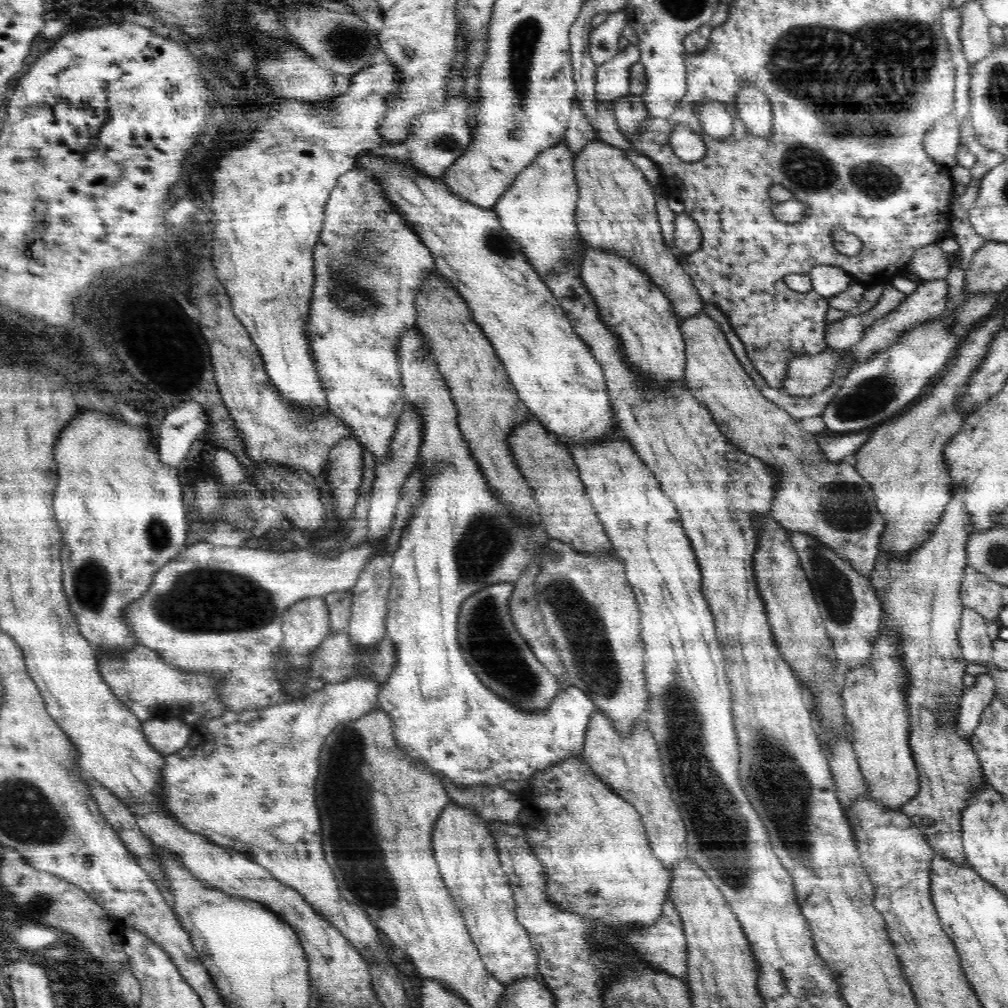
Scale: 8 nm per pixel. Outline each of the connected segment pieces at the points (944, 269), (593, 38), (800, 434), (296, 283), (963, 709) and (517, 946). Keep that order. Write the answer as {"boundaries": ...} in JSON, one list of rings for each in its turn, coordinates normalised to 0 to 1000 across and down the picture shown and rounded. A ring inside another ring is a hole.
{"boundaries":[[[[932,242],[909,248],[898,266],[903,272],[911,274],[914,281],[925,280],[925,278],[939,278],[940,270],[942,270],[938,251],[933,247]]],[[[619,10],[603,14],[602,19],[586,30],[584,53],[592,65],[600,64],[607,60],[613,51],[613,40],[617,38],[617,30],[622,24]]],[[[692,311],[688,315],[683,315],[683,317],[677,319],[676,329],[679,331],[679,340],[681,340],[681,359],[679,375],[680,383],[687,388],[687,392],[690,397],[694,398],[698,403],[702,404],[705,412],[709,416],[709,420],[714,424],[715,430],[719,433],[723,438],[730,444],[735,446],[738,450],[743,450],[752,456],[755,456],[760,462],[763,462],[772,473],[772,485],[769,486],[767,499],[765,502],[765,512],[768,516],[774,519],[775,523],[778,523],[781,527],[792,528],[796,530],[805,530],[808,534],[811,534],[815,540],[818,540],[821,544],[825,545],[825,548],[832,550],[837,556],[840,556],[845,563],[848,563],[849,567],[863,572],[868,563],[868,558],[871,553],[871,540],[873,540],[873,530],[877,528],[877,513],[873,511],[872,506],[869,505],[869,495],[867,495],[867,489],[865,484],[861,481],[861,478],[857,476],[855,471],[848,465],[847,458],[845,456],[835,456],[830,459],[825,459],[817,453],[813,441],[812,441],[812,435],[810,431],[804,430],[796,424],[794,417],[786,415],[786,412],[774,405],[771,401],[763,398],[751,385],[745,373],[739,368],[736,360],[728,353],[728,349],[720,336],[718,329],[714,326],[714,322],[708,318],[708,316],[702,314],[700,311]]],[[[385,60],[369,63],[363,68],[352,72],[351,75],[353,75],[353,77],[348,79],[349,85],[347,85],[347,89],[343,89],[343,93],[337,93],[337,97],[327,98],[325,103],[321,103],[321,107],[319,107],[319,101],[310,101],[310,103],[315,102],[315,104],[317,104],[317,113],[314,113],[314,109],[313,109],[311,105],[310,107],[306,107],[304,101],[300,103],[298,100],[292,101],[292,99],[290,99],[290,101],[284,101],[284,107],[280,107],[280,111],[276,111],[272,117],[270,117],[270,115],[268,115],[268,117],[258,117],[258,125],[252,127],[252,133],[248,135],[248,139],[246,139],[240,147],[232,145],[232,149],[224,149],[224,153],[218,157],[216,167],[214,167],[212,173],[210,173],[210,179],[212,179],[210,187],[212,187],[212,188],[210,188],[210,200],[208,200],[207,204],[210,205],[210,208],[205,208],[204,210],[205,216],[211,225],[212,242],[214,242],[214,244],[211,245],[212,254],[210,254],[210,260],[212,260],[212,266],[214,266],[214,272],[216,272],[216,276],[218,276],[218,280],[222,282],[225,293],[228,295],[231,312],[243,323],[248,336],[252,339],[258,352],[260,352],[262,364],[264,364],[264,370],[266,370],[266,374],[268,374],[268,379],[278,388],[280,396],[286,398],[290,404],[300,406],[300,408],[308,408],[308,410],[310,408],[327,410],[324,393],[313,369],[310,348],[308,348],[306,330],[303,329],[311,285],[312,282],[313,282],[311,255],[312,244],[316,240],[317,230],[319,230],[322,220],[322,205],[329,188],[333,185],[335,176],[344,172],[347,168],[352,167],[352,157],[355,152],[367,150],[379,142],[379,136],[377,136],[377,121],[379,121],[381,113],[385,111],[383,97],[397,87],[395,66],[389,64]]],[[[981,669],[968,670],[968,679],[957,683],[950,705],[949,725],[954,731],[961,732],[970,721],[978,700],[987,693],[988,679]]],[[[445,796],[437,808],[435,815],[431,818],[428,836],[437,867],[449,894],[458,906],[461,918],[470,938],[476,945],[480,959],[486,963],[492,973],[500,977],[500,980],[512,971],[520,969],[534,971],[536,969],[534,947],[525,932],[524,924],[514,915],[509,885],[495,854],[493,837],[485,819],[470,807],[468,801],[458,801],[458,799]]]]}

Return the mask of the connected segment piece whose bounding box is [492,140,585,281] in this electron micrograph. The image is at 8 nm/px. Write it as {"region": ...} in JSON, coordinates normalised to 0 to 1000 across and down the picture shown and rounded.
{"region":[[[561,139],[540,148],[488,205],[503,234],[517,243],[522,257],[540,279],[546,276],[546,272],[550,274],[565,266],[568,258],[578,254],[580,249],[571,225],[574,188],[568,168],[569,158]]]}

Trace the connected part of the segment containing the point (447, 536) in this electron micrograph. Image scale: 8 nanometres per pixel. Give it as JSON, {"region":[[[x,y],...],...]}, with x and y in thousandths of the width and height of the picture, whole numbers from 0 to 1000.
{"region":[[[413,322],[404,325],[402,330],[397,335],[394,350],[398,382],[402,403],[412,405],[418,413],[420,438],[413,461],[423,480],[419,498],[410,506],[390,548],[383,623],[387,636],[393,640],[393,661],[385,669],[384,677],[377,681],[375,697],[389,714],[394,738],[410,754],[427,761],[435,771],[446,773],[458,783],[468,779],[499,780],[502,775],[525,776],[532,767],[578,748],[580,727],[591,704],[587,693],[575,683],[565,681],[555,687],[544,704],[523,706],[509,702],[485,685],[460,655],[453,636],[453,615],[458,598],[474,585],[494,577],[511,578],[532,554],[532,546],[541,542],[546,533],[539,519],[518,521],[514,513],[486,489],[480,469],[460,438],[452,416],[454,406],[424,339]]]}

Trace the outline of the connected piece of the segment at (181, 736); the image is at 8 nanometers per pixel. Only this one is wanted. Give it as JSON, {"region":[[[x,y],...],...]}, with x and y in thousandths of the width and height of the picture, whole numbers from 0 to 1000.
{"region":[[[177,712],[150,713],[142,718],[142,727],[147,738],[161,750],[172,749],[189,734],[190,720]]]}

